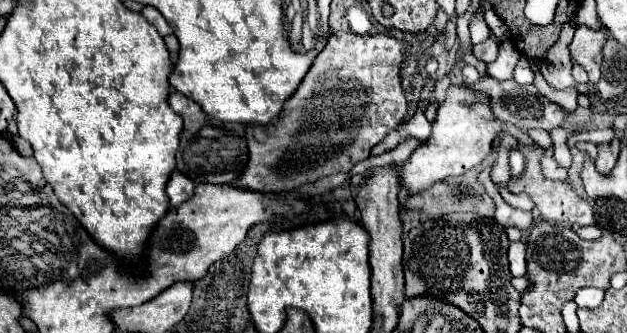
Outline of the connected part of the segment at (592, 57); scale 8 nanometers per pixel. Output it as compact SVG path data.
M576 25L574 39L570 43L570 55L576 63L580 63L592 83L600 79L600 65L602 65L602 47L608 39L608 29L600 25L600 29L592 29L588 25Z

